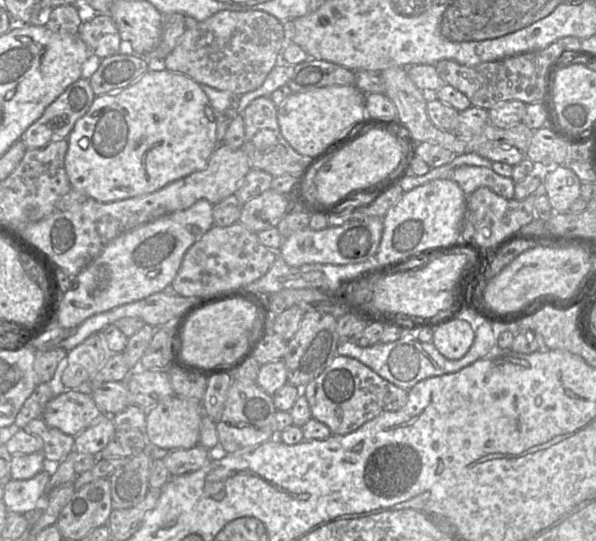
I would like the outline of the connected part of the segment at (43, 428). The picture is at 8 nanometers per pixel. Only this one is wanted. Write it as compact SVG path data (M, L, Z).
M42 417L31 420L24 429L43 440L42 453L48 466L57 465L74 451L75 437L48 425Z

